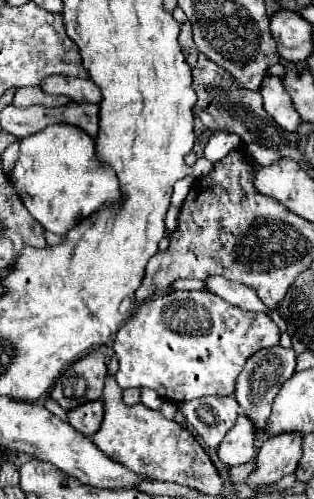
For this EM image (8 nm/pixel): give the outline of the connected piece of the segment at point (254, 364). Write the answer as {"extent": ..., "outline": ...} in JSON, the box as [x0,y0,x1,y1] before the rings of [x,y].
{"extent":[235,346,297,440],"outline":[[[283,346],[263,348],[247,360],[243,372],[239,374],[235,398],[241,406],[241,410],[247,412],[247,416],[251,416],[251,422],[255,424],[255,440],[259,440],[259,436],[263,436],[263,424],[267,424],[267,420],[271,416],[275,392],[279,392],[283,382],[289,380],[291,374],[295,372],[295,360],[297,360],[295,350],[287,350]]]}

